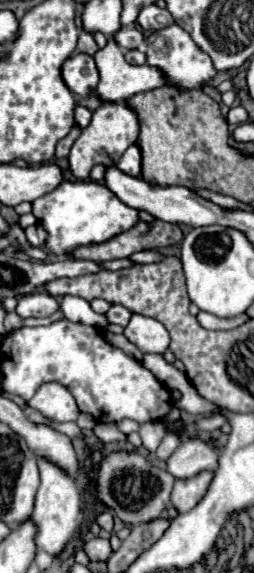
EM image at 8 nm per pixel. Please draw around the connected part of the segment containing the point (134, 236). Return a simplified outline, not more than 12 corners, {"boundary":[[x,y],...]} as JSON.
{"boundary":[[138,222],[104,244],[76,248],[94,262],[180,242],[178,224]]}

